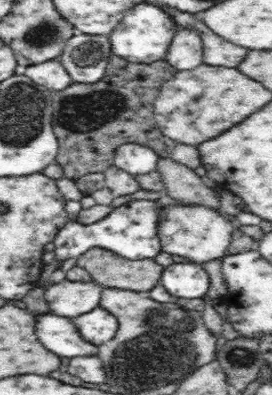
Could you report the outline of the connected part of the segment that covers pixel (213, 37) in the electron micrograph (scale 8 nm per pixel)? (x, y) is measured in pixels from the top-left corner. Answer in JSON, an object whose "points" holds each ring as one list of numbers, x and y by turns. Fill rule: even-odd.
{"points":[[204,25,204,38,202,39,202,59,204,64,212,67,236,68,248,54,248,48,240,48,222,40,214,31,208,30]]}

